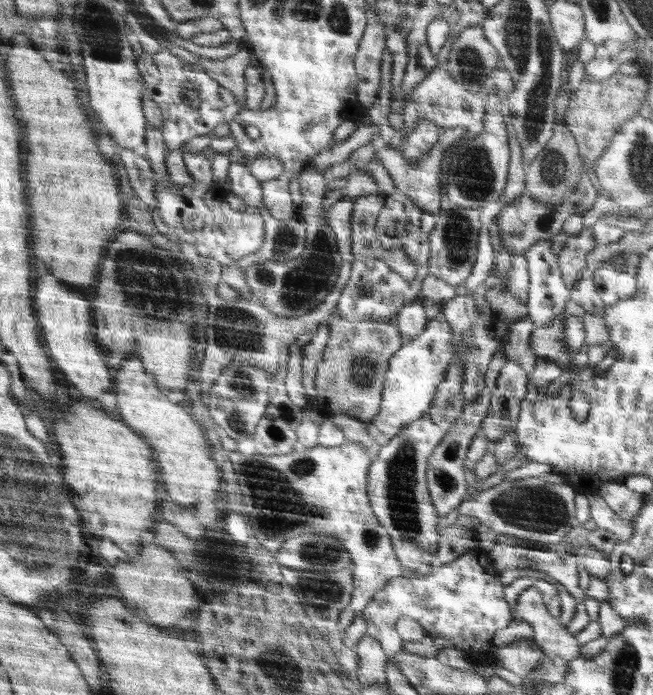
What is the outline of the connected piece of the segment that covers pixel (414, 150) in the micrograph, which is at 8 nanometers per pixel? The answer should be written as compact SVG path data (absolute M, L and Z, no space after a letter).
M420 120L416 124L416 128L406 134L406 138L404 138L404 142L399 146L399 149L408 159L408 163L416 161L420 155L432 150L440 135L442 135L442 128L439 128L436 122Z

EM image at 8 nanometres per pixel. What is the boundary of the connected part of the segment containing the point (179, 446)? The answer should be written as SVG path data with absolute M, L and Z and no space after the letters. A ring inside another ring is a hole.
M130 358L118 372L118 398L122 416L128 420L128 424L146 434L150 444L154 444L154 452L158 452L158 460L162 460L162 480L172 500L188 508L192 508L196 502L214 502L222 484L222 472L210 456L204 432L182 406L172 404L156 388L154 376L146 370L140 358Z

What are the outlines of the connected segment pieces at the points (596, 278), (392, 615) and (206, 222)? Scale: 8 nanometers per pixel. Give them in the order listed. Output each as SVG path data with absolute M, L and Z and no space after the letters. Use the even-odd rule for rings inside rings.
M601 262L600 268L592 271L594 289L605 305L614 305L624 298L634 296L637 289L637 280L625 271Z
M478 540L476 546L466 554L460 554L454 562L440 568L428 567L424 571L425 575L398 576L377 592L362 612L368 636L380 643L386 657L394 656L406 644L395 629L396 621L409 616L418 621L431 637L454 641L454 648L466 652L475 667L483 664L495 666L490 660L495 654L492 652L494 632L506 628L516 616L514 604L506 600L506 580L502 580L502 571L494 568L490 551L482 548Z
M232 162L228 170L228 182L219 184L194 182L182 186L174 184L170 178L160 182L156 179L154 197L160 218L170 226L170 230L184 242L198 248L200 254L212 256L220 264L234 264L242 256L257 253L265 244L265 221L260 209L262 202L261 181L242 163ZM232 192L247 203L246 212L233 210L226 202L226 194Z

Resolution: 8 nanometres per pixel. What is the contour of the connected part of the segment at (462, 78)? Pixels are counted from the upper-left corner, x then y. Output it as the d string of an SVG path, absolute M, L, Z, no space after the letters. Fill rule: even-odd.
M481 25L464 28L453 41L446 63L448 74L468 92L480 90L482 80L496 70L498 49L485 38Z

